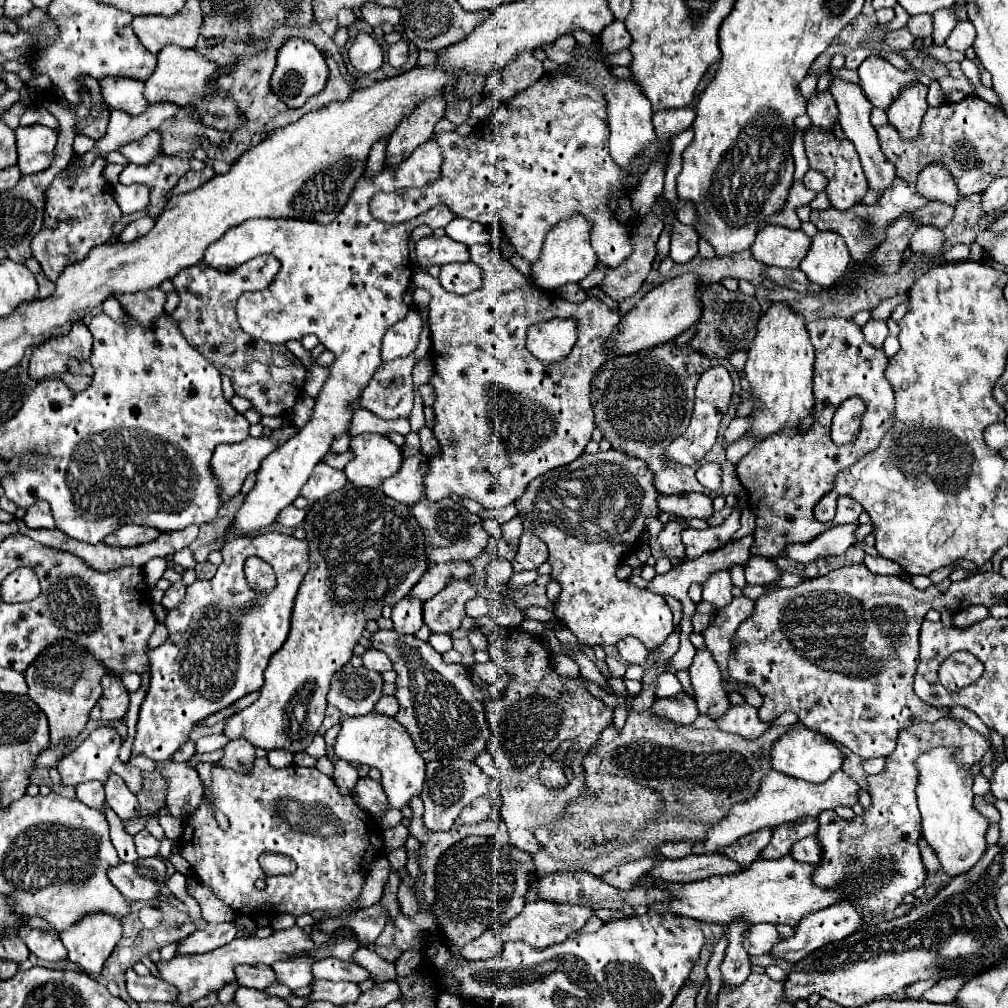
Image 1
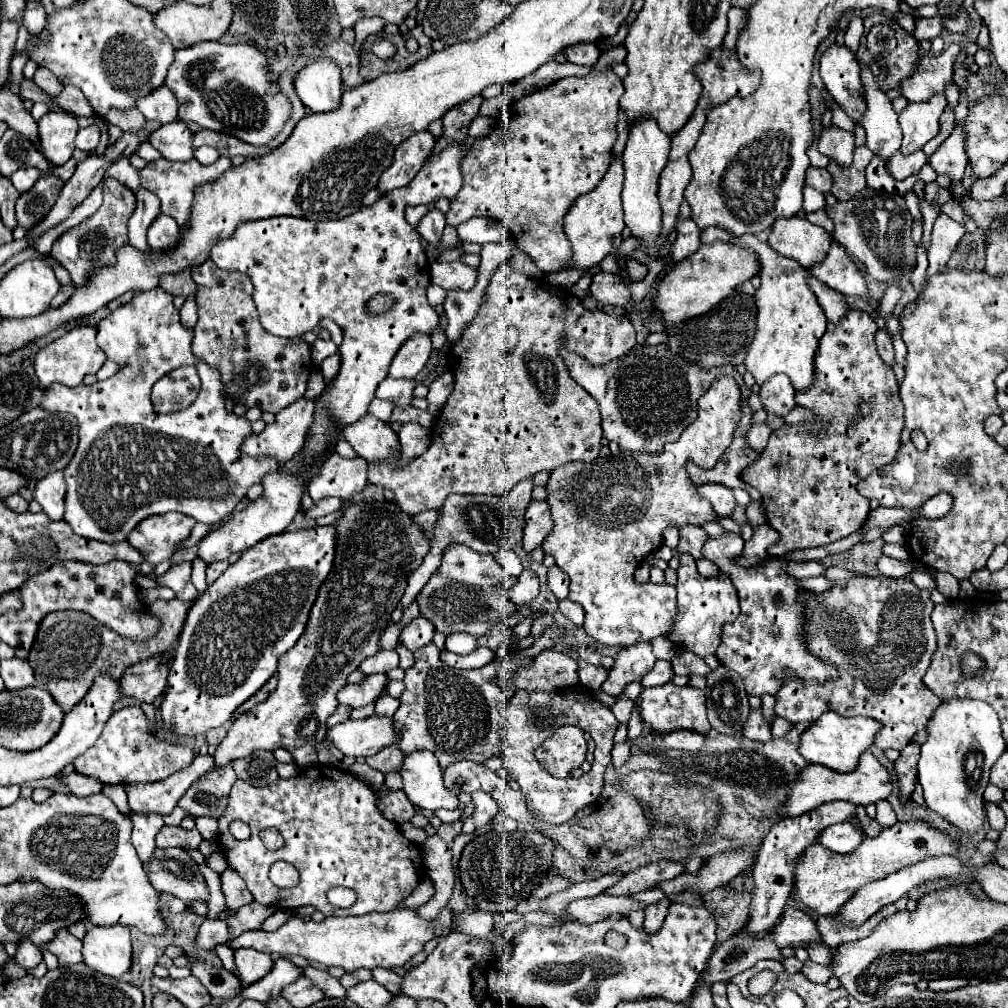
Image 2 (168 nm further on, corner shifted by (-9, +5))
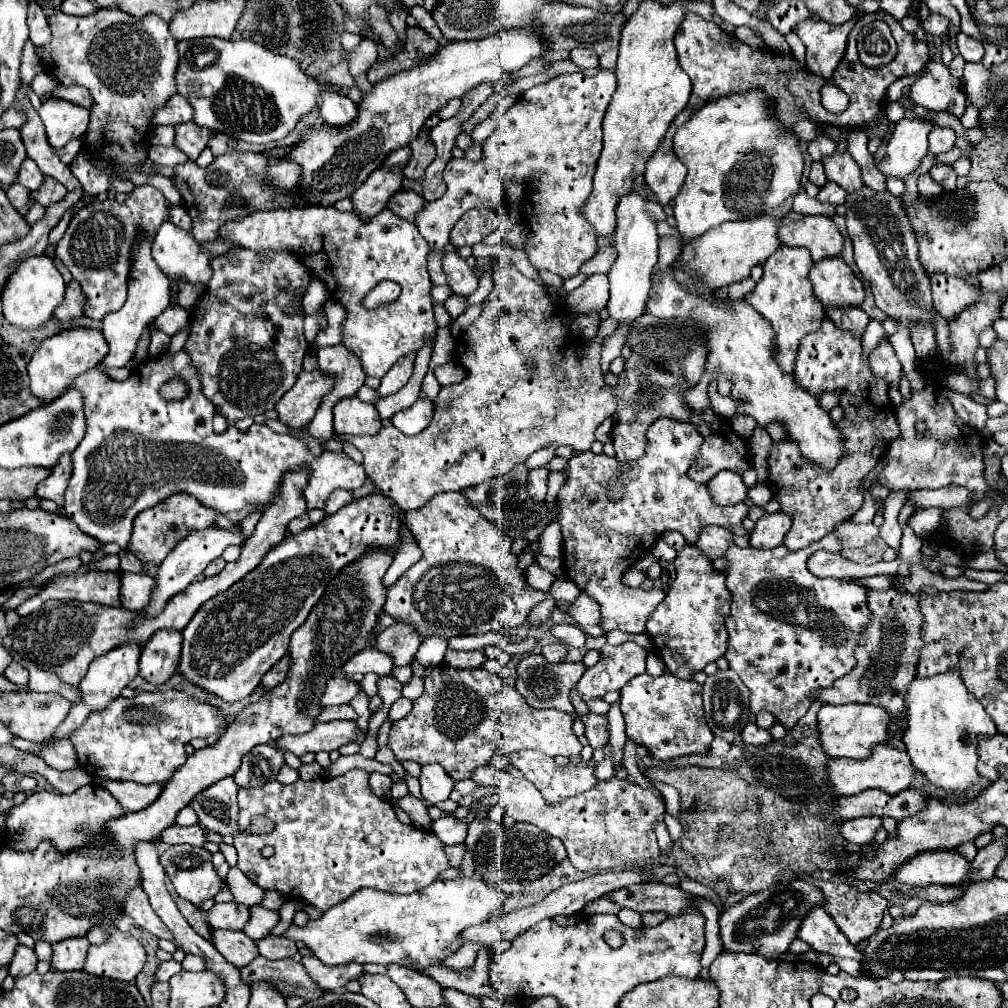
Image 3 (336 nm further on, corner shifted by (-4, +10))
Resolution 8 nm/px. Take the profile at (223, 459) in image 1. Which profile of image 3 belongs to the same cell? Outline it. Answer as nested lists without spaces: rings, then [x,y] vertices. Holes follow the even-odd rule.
[[[319,370],[301,372],[295,386],[277,402],[275,410],[279,414],[279,422],[289,426],[291,430],[299,430],[309,424],[315,416],[321,398],[331,390],[333,380],[323,376]]]

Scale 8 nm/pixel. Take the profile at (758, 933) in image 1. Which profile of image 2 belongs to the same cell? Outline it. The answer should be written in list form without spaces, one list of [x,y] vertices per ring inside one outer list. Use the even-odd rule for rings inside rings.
[[[786,907],[782,921],[776,925],[776,945],[780,947],[806,947],[808,943],[824,943],[814,919],[794,907]]]

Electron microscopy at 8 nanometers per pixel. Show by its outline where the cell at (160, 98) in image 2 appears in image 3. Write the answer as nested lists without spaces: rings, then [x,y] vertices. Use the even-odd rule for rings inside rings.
[[[175,94],[175,96],[171,96],[171,100],[167,100],[165,108],[155,110],[153,120],[155,120],[157,126],[161,126],[161,124],[175,126],[175,124],[181,124],[181,122],[189,122],[191,116],[193,116],[193,108],[189,106],[189,102],[183,96]]]

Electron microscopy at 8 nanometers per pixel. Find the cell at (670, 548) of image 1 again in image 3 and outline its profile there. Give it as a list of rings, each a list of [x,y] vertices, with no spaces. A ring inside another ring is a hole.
[[[707,526],[703,532],[699,532],[699,540],[695,546],[703,552],[703,556],[709,556],[709,560],[715,560],[723,556],[723,552],[729,548],[727,544],[733,542],[733,534],[727,528],[721,526]]]

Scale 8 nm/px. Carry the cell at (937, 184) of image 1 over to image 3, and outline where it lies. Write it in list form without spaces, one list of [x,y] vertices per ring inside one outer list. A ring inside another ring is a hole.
[[[935,128],[929,134],[929,152],[931,154],[943,154],[947,150],[951,150],[955,146],[957,134],[953,130],[945,130],[945,128]]]

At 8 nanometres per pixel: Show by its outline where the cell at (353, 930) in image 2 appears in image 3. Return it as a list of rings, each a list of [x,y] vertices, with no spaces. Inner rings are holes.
[[[473,878],[437,880],[419,892],[403,896],[363,888],[351,900],[323,912],[319,920],[309,920],[305,926],[291,924],[283,936],[293,942],[303,942],[323,964],[375,962],[421,970],[433,964],[433,960],[443,962],[453,954],[459,948],[461,930],[483,924],[505,900],[507,896],[503,892],[491,890],[483,880]]]

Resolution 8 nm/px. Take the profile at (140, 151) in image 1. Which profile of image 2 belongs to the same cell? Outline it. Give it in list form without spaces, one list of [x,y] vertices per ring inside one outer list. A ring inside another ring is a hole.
[[[178,121],[156,129],[150,137],[150,143],[156,149],[160,149],[162,157],[168,161],[192,161],[194,159],[192,137],[194,131],[186,123]]]

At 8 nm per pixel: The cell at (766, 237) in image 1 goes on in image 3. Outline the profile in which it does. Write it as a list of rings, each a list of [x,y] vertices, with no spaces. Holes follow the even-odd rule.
[[[789,212],[781,218],[779,240],[785,246],[807,248],[813,262],[827,256],[839,256],[843,250],[843,236],[829,216],[803,216]]]

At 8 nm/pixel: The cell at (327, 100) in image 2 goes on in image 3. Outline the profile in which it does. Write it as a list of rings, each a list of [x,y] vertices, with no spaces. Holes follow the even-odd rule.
[[[323,92],[319,114],[331,126],[345,126],[357,116],[357,108],[355,108],[355,102],[345,94]]]

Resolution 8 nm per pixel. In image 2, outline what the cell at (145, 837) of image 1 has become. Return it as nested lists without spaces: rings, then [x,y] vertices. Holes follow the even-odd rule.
[[[164,825],[160,829],[160,833],[156,835],[156,845],[160,849],[168,849],[168,847],[188,847],[188,849],[198,849],[198,845],[202,843],[202,837],[198,833],[198,829],[186,831],[182,827],[168,827]]]

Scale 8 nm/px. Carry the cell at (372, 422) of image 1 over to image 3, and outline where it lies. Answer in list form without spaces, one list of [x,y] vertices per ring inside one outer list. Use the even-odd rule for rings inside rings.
[[[361,386],[361,388],[359,388],[357,398],[363,400],[363,402],[367,402],[367,404],[377,404],[377,402],[381,400],[379,392],[377,392],[377,390],[371,390],[371,388],[367,388],[367,386]]]

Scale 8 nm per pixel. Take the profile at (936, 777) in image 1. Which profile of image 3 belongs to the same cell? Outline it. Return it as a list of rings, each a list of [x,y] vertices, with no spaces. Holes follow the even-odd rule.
[[[945,672],[931,678],[915,678],[905,696],[909,726],[903,732],[903,744],[907,746],[907,754],[911,756],[913,766],[925,776],[931,786],[945,790],[949,796],[963,796],[969,788],[977,786],[981,776],[977,772],[977,742],[979,736],[995,736],[997,728],[991,716],[985,714],[983,704],[979,704],[973,694],[965,688],[959,672]]]

